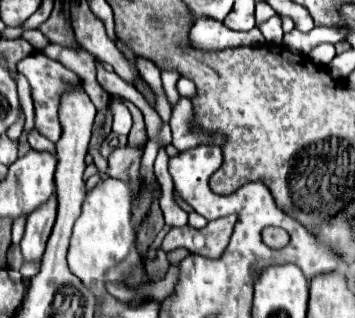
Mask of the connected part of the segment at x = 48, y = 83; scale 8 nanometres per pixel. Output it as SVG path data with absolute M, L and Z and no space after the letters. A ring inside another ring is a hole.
M32 52L30 56L22 58L18 62L18 72L24 74L32 86L32 98L34 98L34 108L36 108L36 128L40 130L42 136L46 136L50 142L56 144L60 138L60 120L58 120L58 106L60 106L60 96L64 94L64 88L68 84L82 84L82 80L68 68L64 68L60 62L44 56L42 52Z

